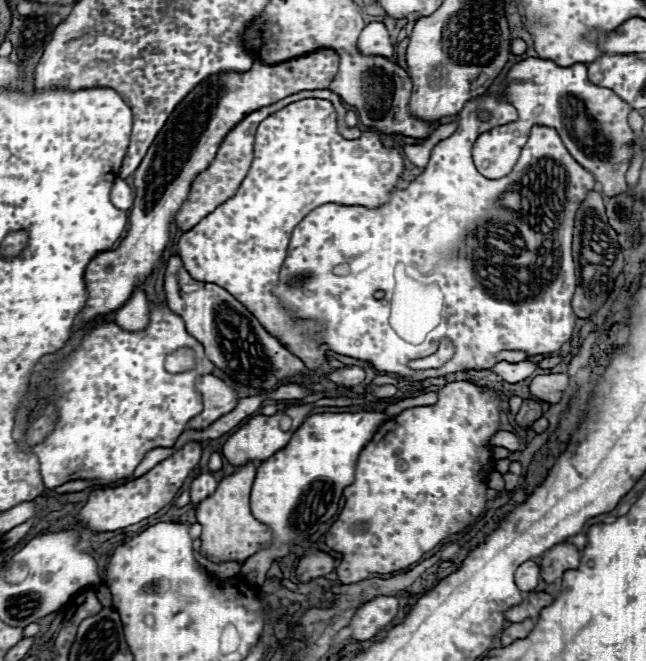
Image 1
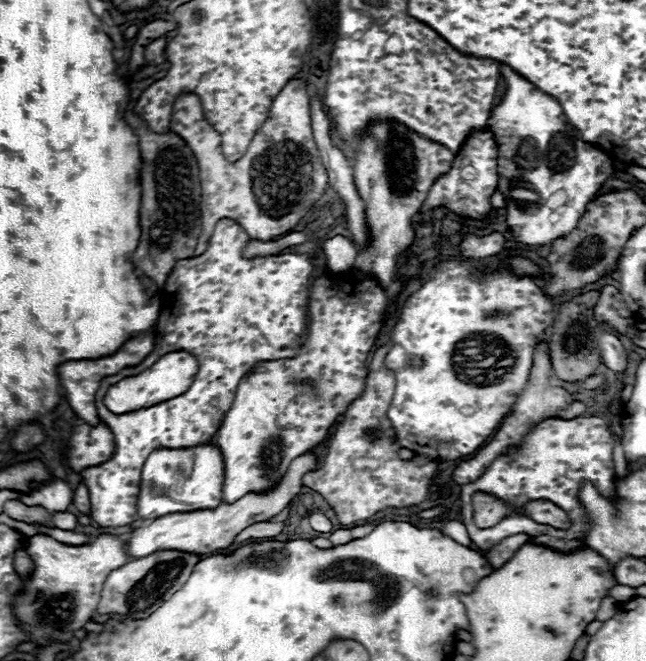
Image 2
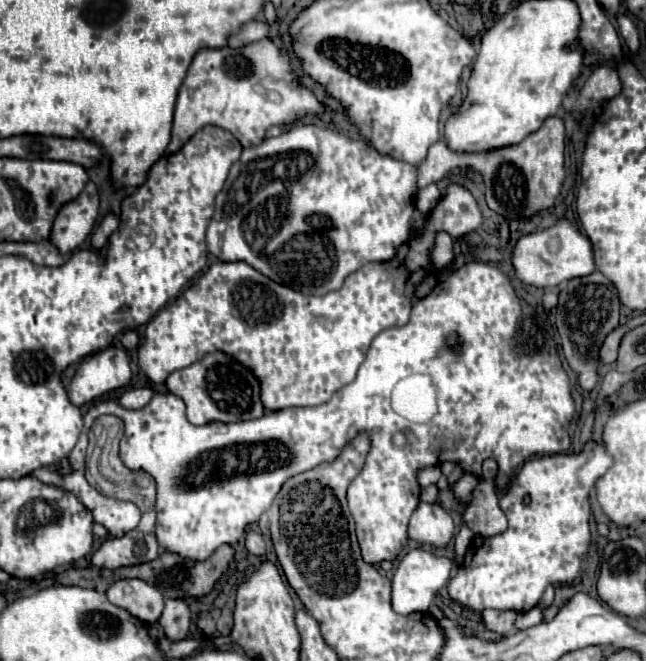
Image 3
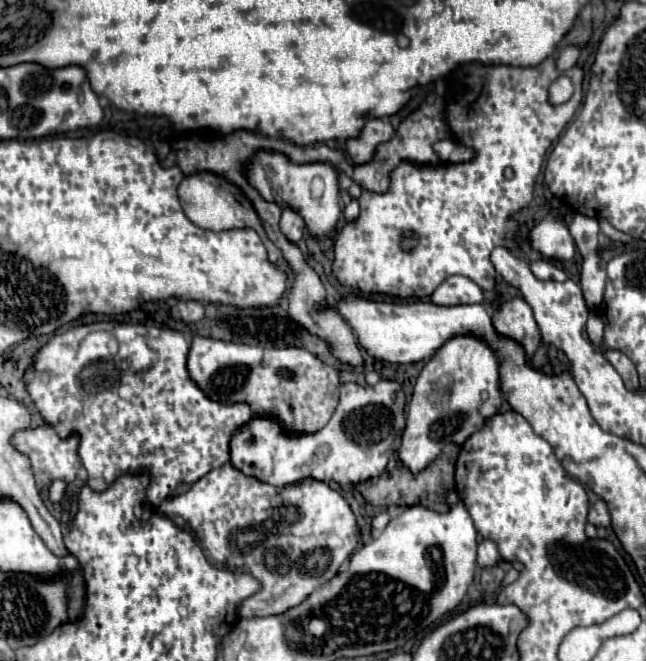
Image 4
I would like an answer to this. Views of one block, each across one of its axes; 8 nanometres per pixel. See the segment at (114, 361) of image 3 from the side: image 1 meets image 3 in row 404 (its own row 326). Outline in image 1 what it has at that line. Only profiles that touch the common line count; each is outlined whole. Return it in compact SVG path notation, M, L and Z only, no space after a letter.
M320 48L300 58L286 60L282 64L264 64L260 60L244 72L224 72L210 76L200 86L196 86L172 112L166 126L156 136L142 164L134 172L136 198L130 210L130 228L122 244L112 252L96 254L84 274L90 298L86 308L76 318L76 330L88 324L92 318L118 310L134 292L136 286L152 272L158 258L168 244L168 226L174 214L180 210L188 198L192 180L208 168L214 160L222 138L250 112L270 106L290 94L302 90L322 90L328 88L330 80L338 72L338 56L334 50Z

